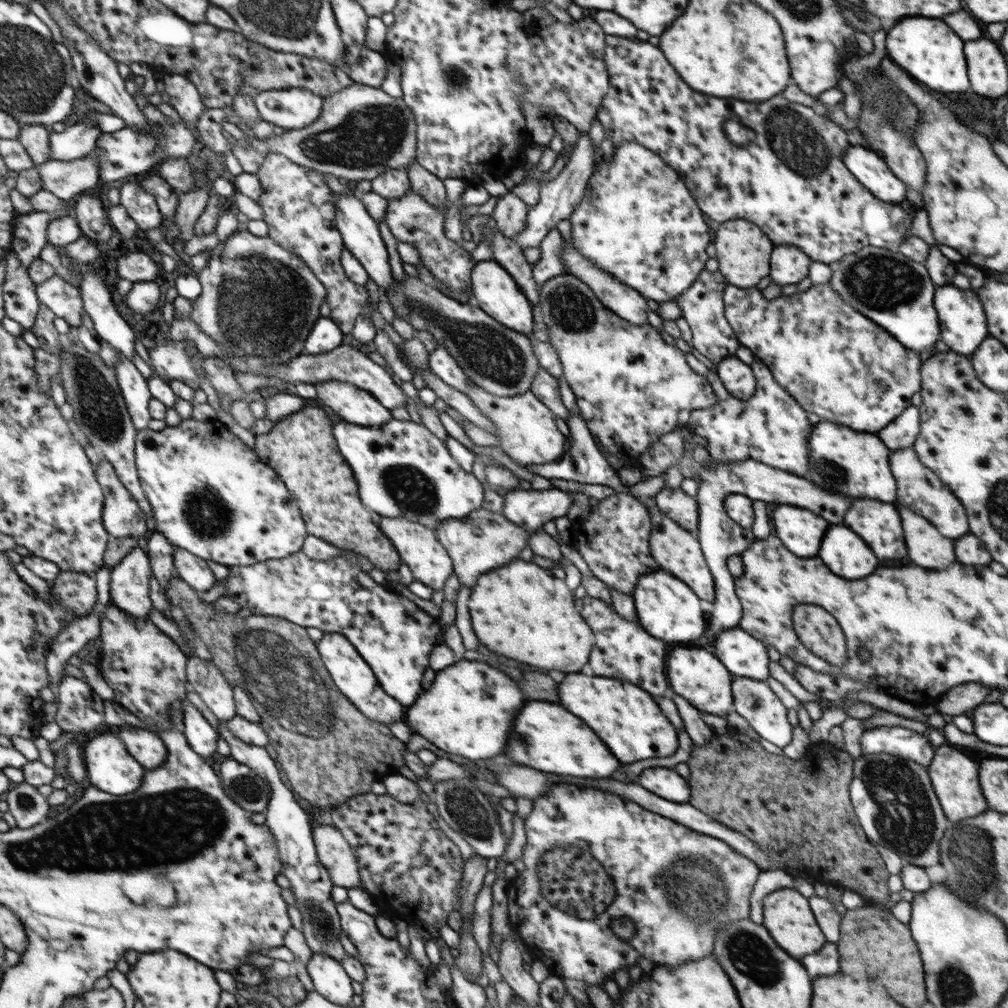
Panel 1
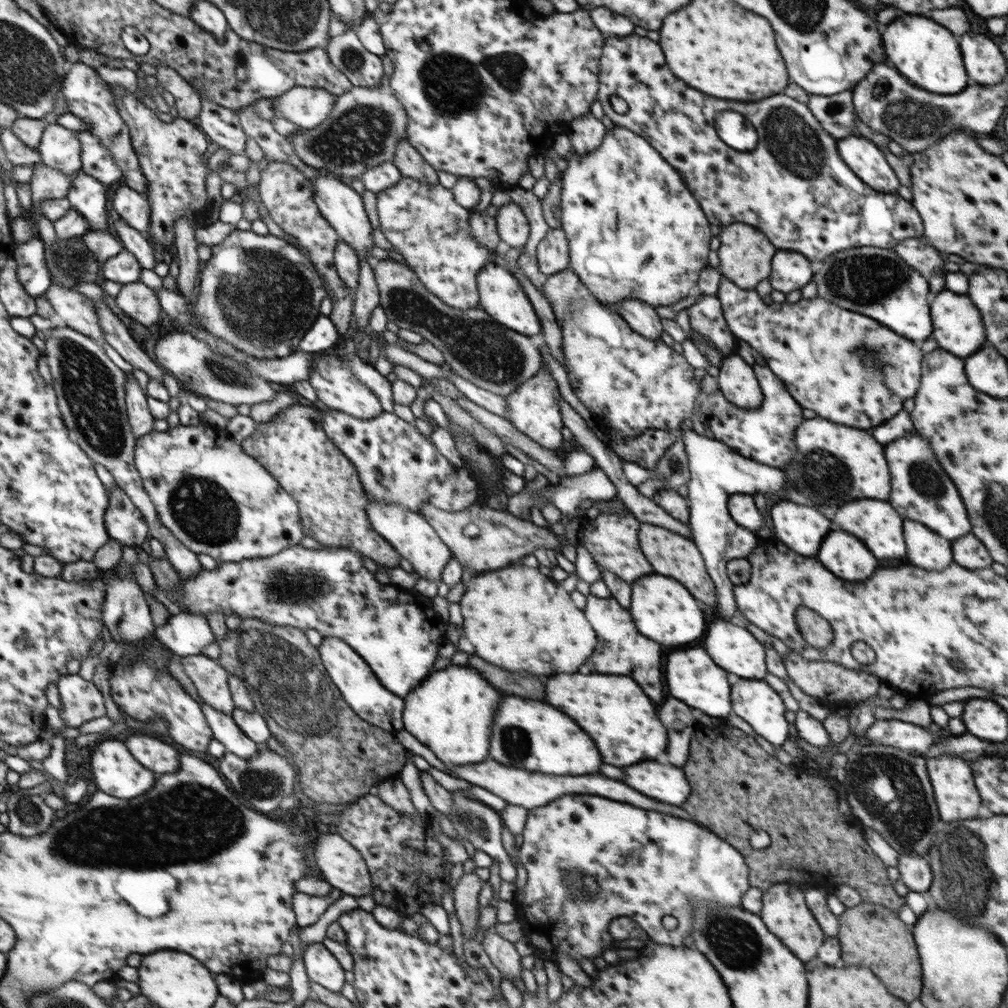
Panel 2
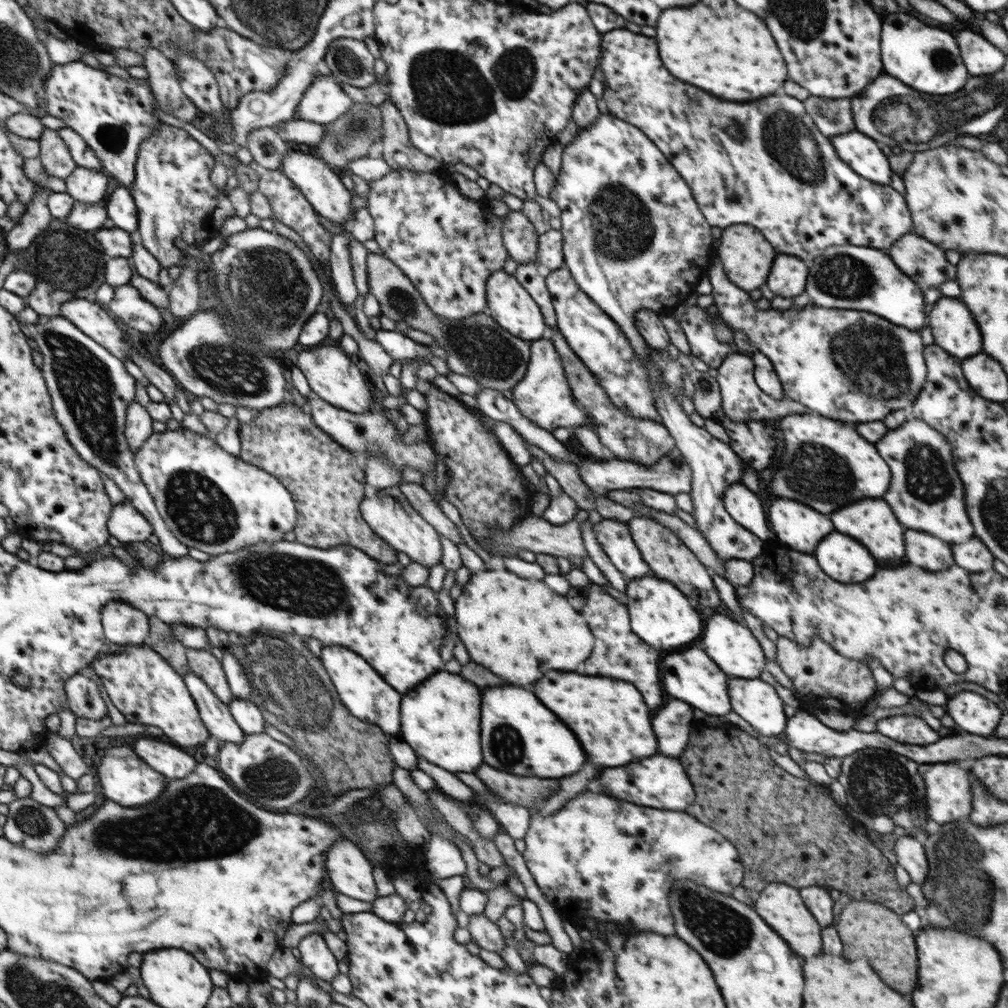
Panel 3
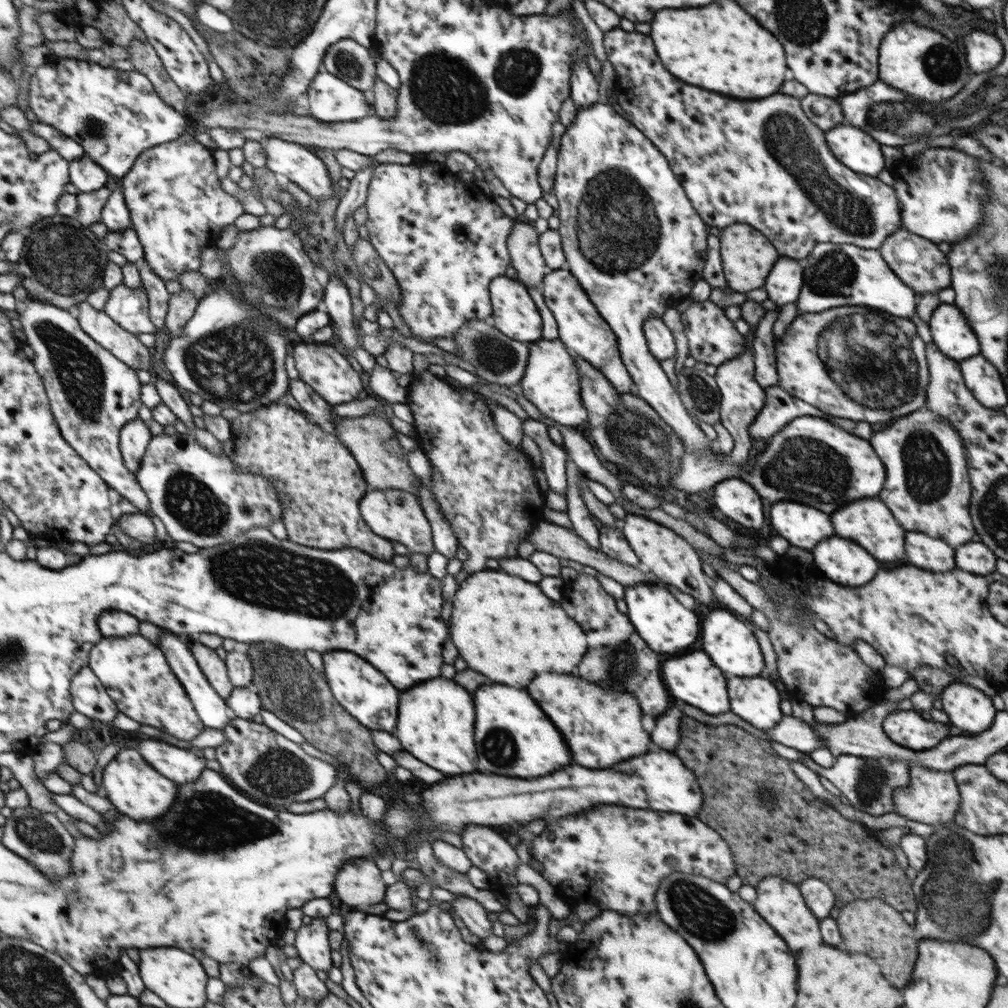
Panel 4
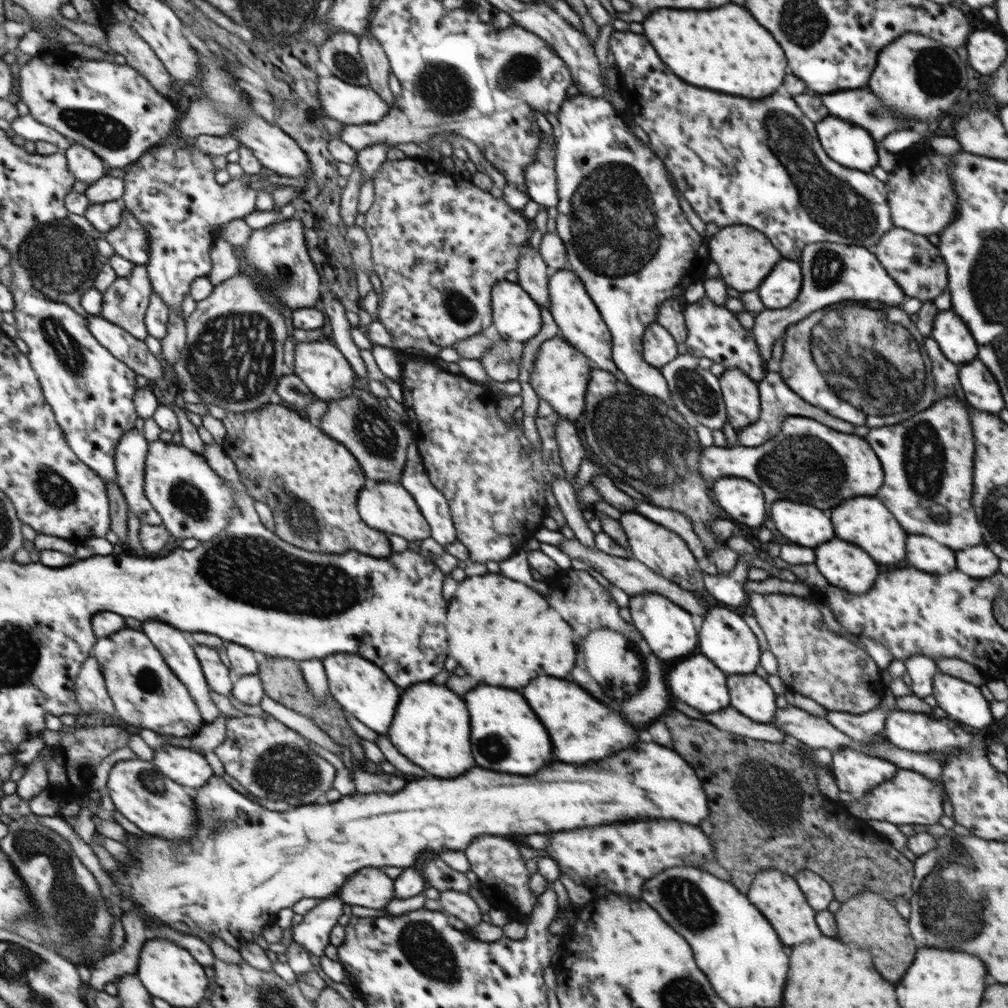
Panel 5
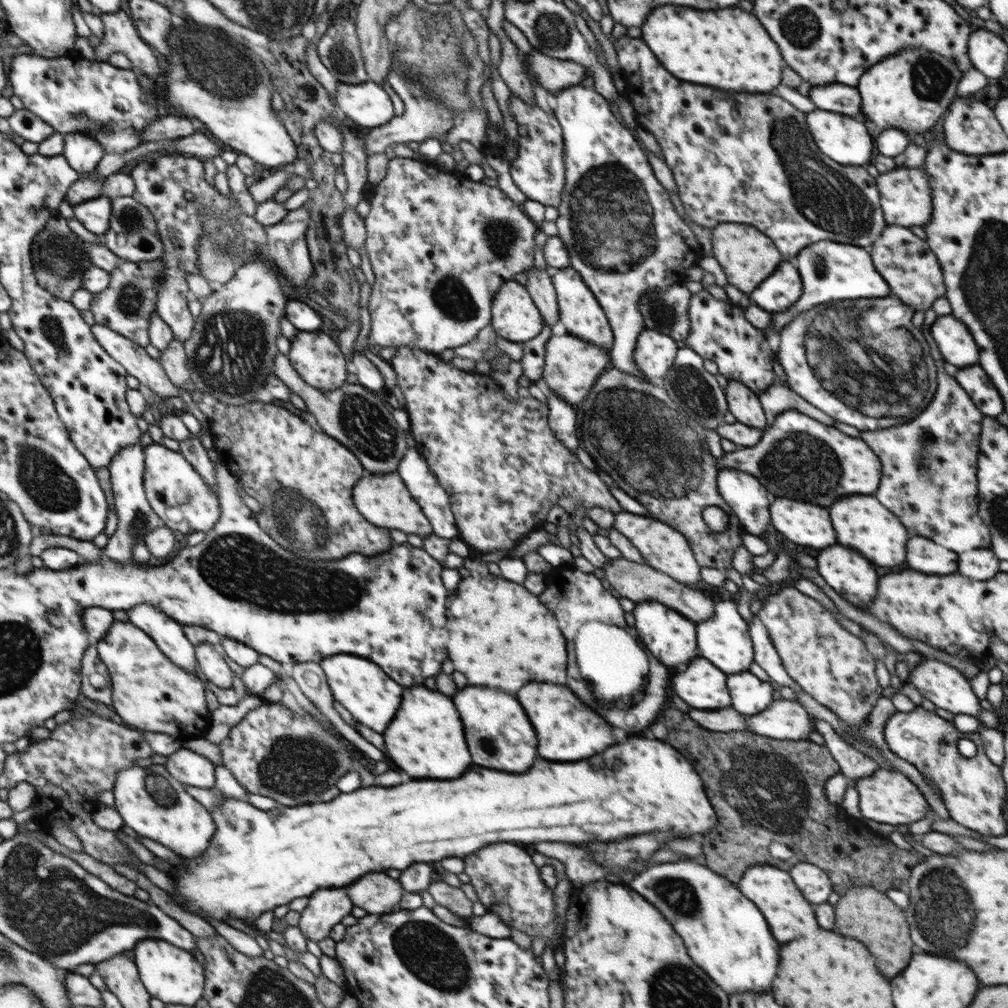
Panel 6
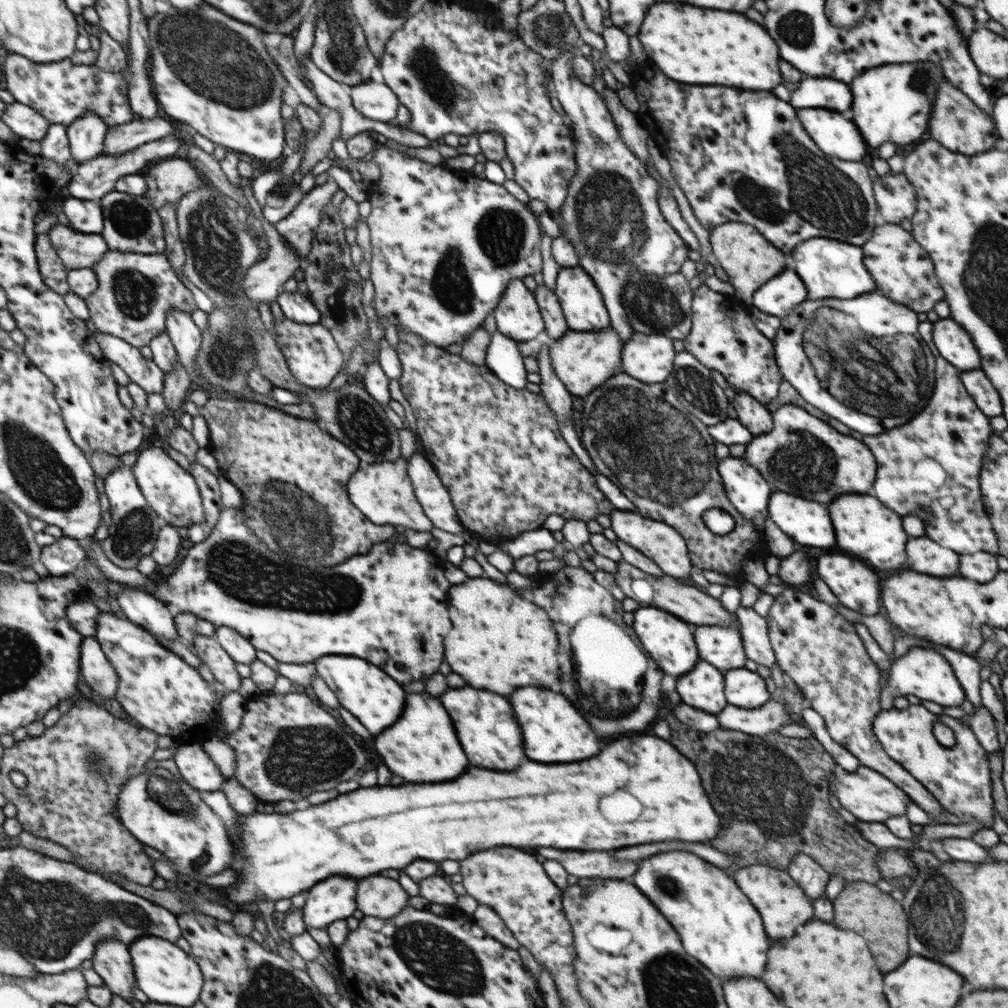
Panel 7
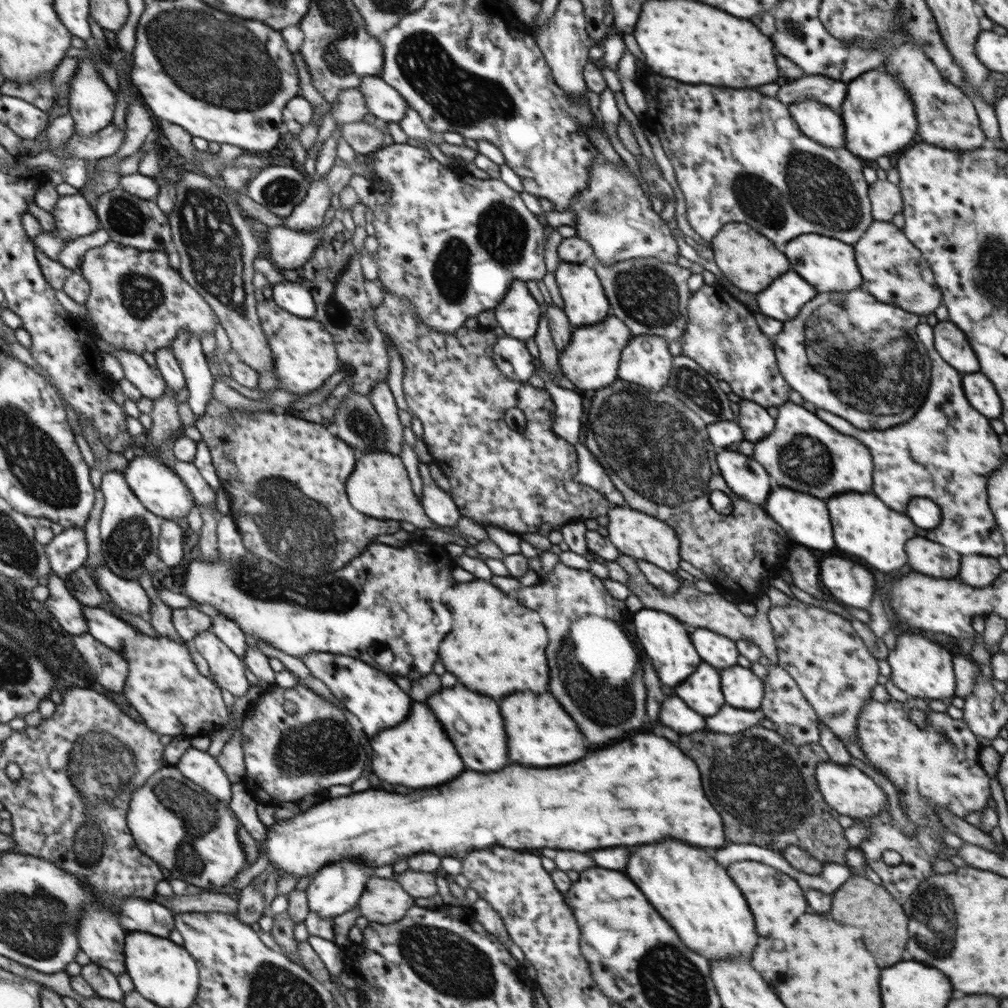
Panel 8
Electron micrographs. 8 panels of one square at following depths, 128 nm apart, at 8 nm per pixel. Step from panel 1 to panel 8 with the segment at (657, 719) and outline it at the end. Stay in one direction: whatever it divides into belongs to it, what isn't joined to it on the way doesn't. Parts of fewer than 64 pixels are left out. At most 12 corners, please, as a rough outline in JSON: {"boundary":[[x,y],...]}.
{"boundary":[[550,692],[508,696],[512,762],[546,768],[586,756]]}

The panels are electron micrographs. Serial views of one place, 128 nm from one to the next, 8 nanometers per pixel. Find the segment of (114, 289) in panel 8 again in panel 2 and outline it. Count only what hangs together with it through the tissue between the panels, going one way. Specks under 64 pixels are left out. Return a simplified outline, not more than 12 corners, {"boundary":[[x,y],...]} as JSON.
{"boundary":[[140,281],[123,285],[116,302],[146,328],[162,312],[157,294]]}

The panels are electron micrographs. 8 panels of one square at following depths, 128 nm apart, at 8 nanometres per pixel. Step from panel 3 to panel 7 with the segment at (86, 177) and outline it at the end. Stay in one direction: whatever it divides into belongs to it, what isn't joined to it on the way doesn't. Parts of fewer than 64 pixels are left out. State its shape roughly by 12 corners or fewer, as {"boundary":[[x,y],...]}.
{"boundary":[[91,110],[67,126],[78,164],[103,156],[107,124]]}

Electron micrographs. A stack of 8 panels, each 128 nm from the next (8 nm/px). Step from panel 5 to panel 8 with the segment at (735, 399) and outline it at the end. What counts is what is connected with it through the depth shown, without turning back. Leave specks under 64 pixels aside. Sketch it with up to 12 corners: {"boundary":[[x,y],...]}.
{"boundary":[[742,399],[738,423],[745,440],[757,443],[774,430],[763,406]]}

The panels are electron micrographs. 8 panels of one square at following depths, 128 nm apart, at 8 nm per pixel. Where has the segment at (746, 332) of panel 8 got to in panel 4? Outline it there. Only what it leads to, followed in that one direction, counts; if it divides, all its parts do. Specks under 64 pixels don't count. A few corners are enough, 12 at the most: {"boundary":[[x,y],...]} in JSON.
{"boundary":[[710,300],[681,314],[689,354],[719,367],[745,353],[745,337]]}

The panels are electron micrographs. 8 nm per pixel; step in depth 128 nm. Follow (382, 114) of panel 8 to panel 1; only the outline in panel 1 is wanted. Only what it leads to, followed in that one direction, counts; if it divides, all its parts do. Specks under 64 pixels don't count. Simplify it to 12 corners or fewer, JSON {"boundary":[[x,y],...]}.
{"boundary":[[304,88],[262,91],[259,118],[282,128],[310,126],[324,97]]}

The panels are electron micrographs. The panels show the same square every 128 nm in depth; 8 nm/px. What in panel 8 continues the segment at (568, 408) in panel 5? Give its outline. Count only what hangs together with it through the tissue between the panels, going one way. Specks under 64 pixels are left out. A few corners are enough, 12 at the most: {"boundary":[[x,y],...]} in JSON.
{"boundary":[[622,319],[574,328],[559,366],[576,389],[618,378]]}

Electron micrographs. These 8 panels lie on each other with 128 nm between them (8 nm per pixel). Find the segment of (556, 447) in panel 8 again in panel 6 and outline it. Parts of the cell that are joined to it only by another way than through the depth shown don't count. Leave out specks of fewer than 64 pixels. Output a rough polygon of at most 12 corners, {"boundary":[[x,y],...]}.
{"boundary":[[400,346],[409,432],[459,536],[510,550],[558,504],[623,508],[492,377]]}

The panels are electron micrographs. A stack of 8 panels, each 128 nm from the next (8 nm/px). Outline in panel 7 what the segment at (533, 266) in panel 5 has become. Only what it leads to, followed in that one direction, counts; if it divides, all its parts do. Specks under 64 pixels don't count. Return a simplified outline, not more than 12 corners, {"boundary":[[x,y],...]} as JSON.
{"boundary":[[555,291],[534,295],[545,322],[543,337],[560,338],[569,326]]}

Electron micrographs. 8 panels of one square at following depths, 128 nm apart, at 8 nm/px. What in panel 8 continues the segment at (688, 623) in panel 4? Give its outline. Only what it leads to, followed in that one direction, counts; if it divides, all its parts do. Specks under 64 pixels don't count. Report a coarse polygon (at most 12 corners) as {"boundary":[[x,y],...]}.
{"boundary":[[660,610],[630,615],[639,644],[668,686],[703,661],[685,624]]}

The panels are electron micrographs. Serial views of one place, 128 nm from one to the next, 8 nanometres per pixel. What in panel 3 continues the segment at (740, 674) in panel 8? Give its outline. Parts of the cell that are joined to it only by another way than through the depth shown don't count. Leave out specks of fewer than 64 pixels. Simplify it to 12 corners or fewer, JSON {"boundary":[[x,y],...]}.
{"boundary":[[760,678],[727,682],[731,710],[762,736],[785,732],[777,688]]}

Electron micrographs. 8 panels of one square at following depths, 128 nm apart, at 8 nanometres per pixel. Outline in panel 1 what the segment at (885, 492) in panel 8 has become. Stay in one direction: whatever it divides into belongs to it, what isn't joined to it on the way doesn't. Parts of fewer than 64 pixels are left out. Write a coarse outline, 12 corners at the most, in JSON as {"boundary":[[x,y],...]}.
{"boundary":[[912,446],[890,454],[898,506],[946,538],[968,534],[963,504]]}

